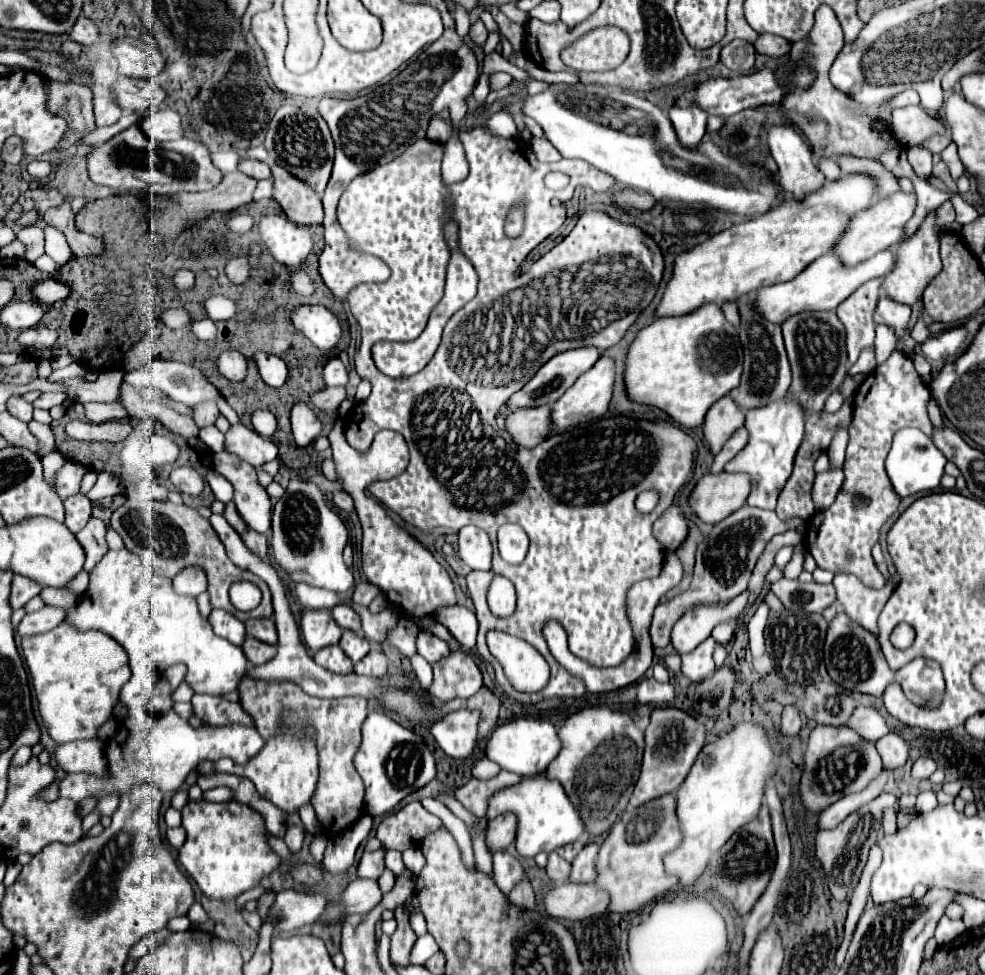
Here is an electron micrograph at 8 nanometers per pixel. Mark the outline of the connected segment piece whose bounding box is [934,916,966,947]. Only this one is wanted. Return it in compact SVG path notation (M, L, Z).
M944 916L944 918L938 922L938 926L936 926L934 938L938 940L939 947L944 946L952 942L954 938L958 938L964 930L966 930L966 928L964 928L962 920L950 920L950 918Z

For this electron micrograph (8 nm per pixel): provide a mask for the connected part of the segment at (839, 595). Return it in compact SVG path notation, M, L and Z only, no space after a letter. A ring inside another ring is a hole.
M836 574L832 580L836 588L836 600L844 614L864 630L878 636L878 616L892 596L896 582L888 580L884 588L866 588L854 574Z

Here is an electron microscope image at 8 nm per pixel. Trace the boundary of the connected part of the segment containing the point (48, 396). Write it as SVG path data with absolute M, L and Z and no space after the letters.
M46 392L46 394L42 394L34 402L34 408L46 408L46 410L50 410L54 406L60 406L64 400L66 400L66 394L64 392Z

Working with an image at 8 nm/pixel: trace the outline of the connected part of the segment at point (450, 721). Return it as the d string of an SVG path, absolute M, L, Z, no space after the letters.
M462 708L430 726L430 732L448 756L468 758L476 746L478 722L480 714L476 714L476 710Z

